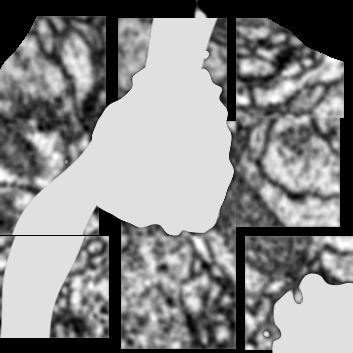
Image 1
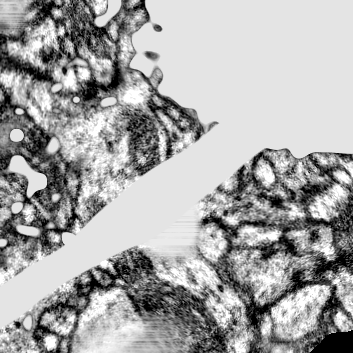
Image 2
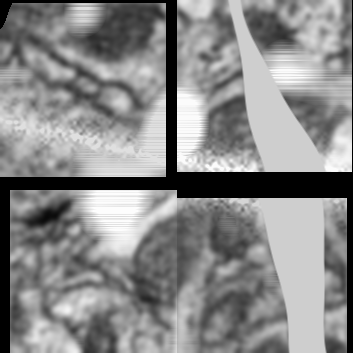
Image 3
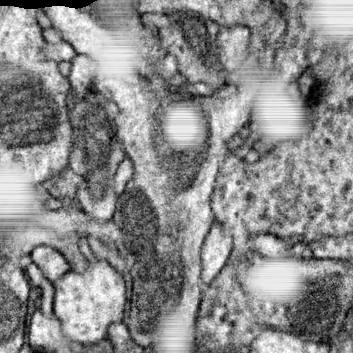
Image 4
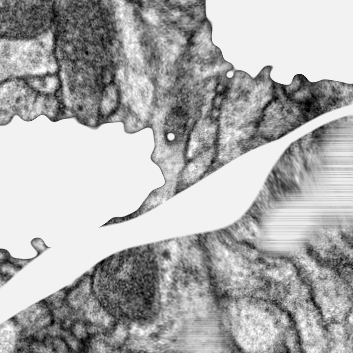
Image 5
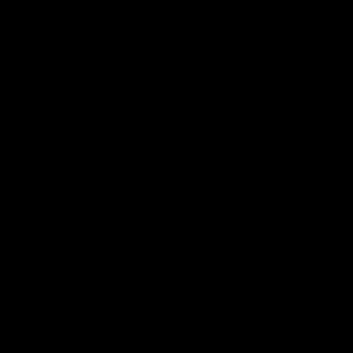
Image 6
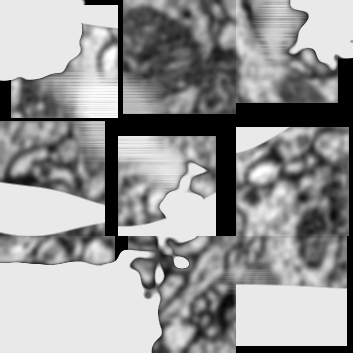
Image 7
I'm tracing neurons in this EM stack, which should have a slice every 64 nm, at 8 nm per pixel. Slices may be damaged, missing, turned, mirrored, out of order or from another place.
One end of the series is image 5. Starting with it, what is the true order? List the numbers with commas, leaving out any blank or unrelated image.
5, 2, 7, 4, 3, 1

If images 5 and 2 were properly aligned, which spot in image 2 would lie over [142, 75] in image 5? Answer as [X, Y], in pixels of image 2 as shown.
[89, 140]

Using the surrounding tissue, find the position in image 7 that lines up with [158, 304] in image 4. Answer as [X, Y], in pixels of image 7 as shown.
[56, 98]

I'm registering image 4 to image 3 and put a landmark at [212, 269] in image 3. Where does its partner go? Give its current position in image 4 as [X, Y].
[130, 171]

